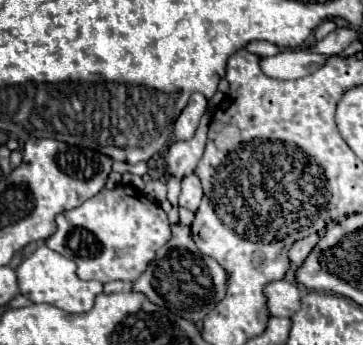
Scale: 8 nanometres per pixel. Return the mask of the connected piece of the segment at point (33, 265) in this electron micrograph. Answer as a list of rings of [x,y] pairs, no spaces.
[[[42,244],[34,254],[24,258],[24,262],[16,268],[18,276],[18,288],[20,294],[26,296],[32,302],[44,302],[52,304],[68,314],[84,314],[94,306],[94,298],[102,292],[102,284],[96,280],[84,282],[76,276],[76,264],[62,254],[50,250],[46,244]]]

